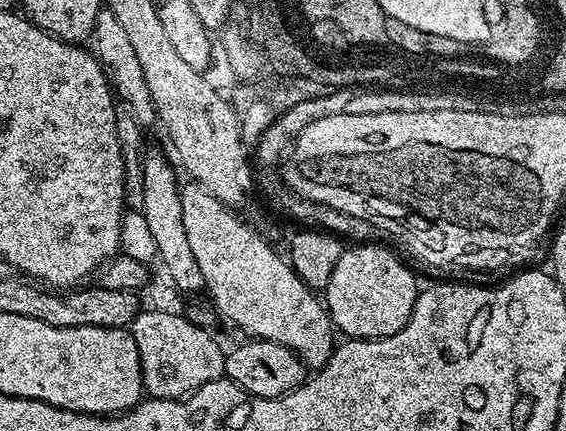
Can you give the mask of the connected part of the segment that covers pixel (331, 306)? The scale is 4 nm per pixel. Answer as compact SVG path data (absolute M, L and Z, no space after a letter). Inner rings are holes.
M374 241L347 246L324 288L324 306L330 312L331 324L351 339L379 339L400 333L408 325L418 300L420 284L413 273L390 247L391 252L378 246L382 245Z

